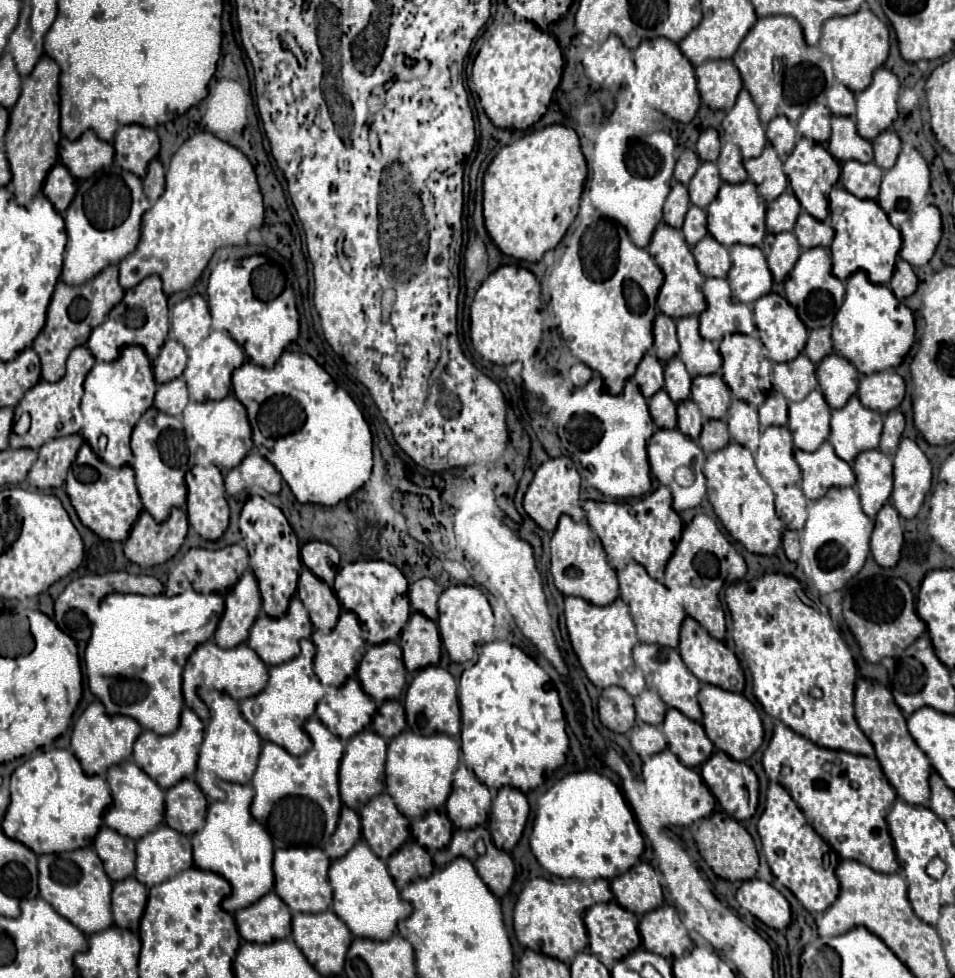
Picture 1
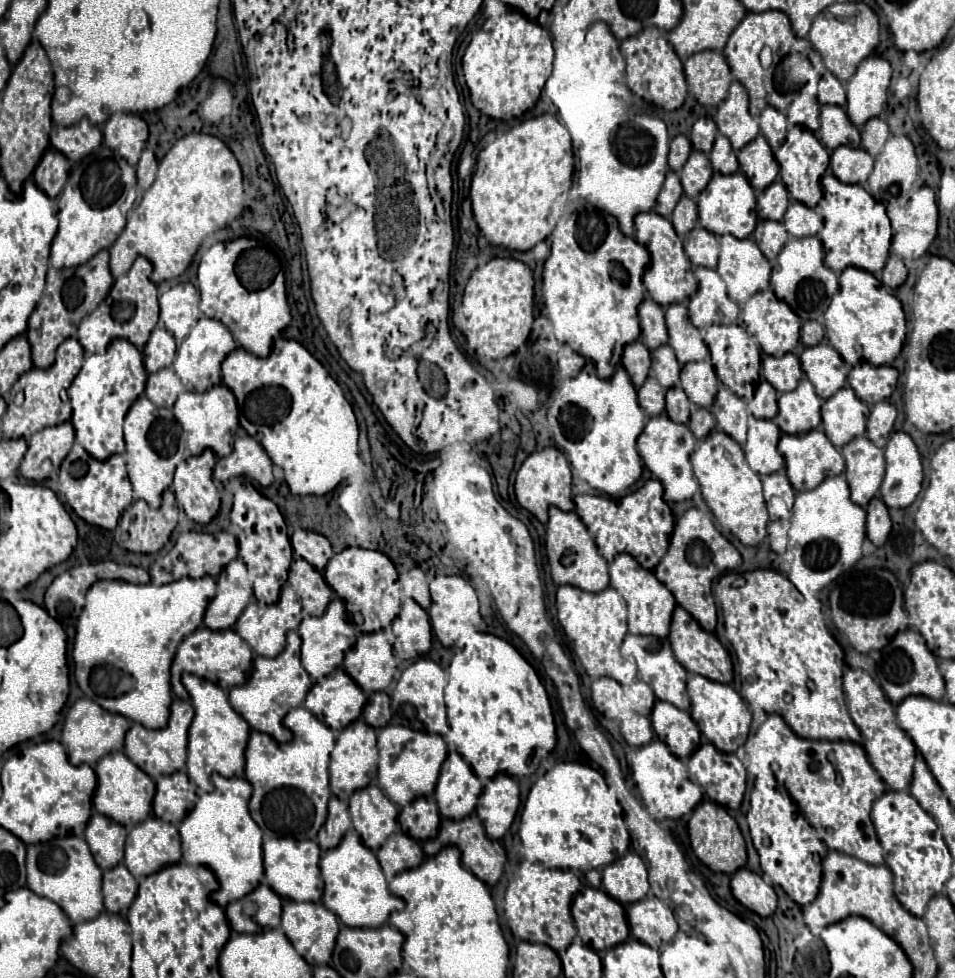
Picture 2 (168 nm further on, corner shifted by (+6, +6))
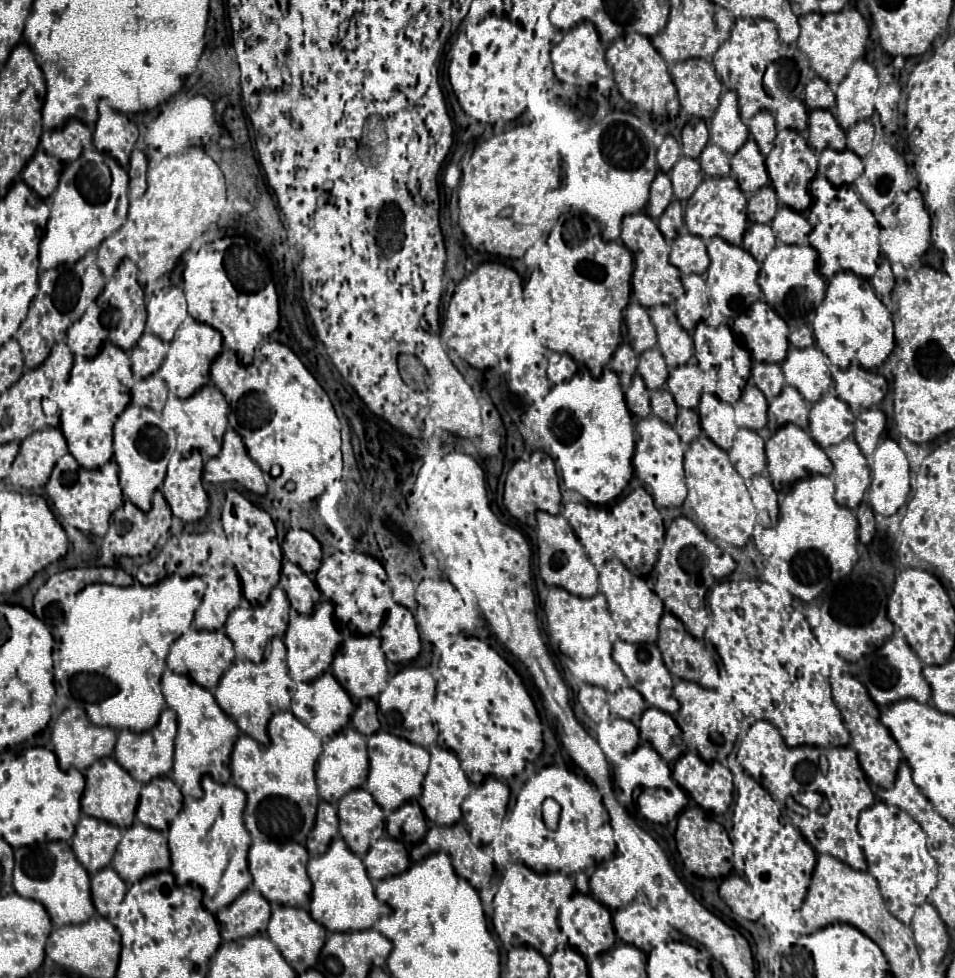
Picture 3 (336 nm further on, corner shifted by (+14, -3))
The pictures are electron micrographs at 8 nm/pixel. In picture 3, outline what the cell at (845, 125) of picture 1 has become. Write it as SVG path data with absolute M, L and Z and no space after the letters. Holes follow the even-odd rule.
M818 109L810 113L808 119L808 143L814 151L822 151L826 147L844 151L846 149L846 133L836 123L830 111Z

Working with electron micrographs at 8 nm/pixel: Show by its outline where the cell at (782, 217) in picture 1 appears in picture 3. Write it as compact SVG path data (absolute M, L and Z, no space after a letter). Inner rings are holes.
M766 185L756 191L754 197L748 201L748 219L752 223L770 223L778 211L778 197L776 191Z

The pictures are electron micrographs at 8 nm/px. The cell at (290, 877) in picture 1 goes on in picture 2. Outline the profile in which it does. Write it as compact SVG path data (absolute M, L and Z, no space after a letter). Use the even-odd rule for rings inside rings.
M270 838L264 842L264 872L268 886L282 898L294 902L318 902L322 898L320 846L314 840Z

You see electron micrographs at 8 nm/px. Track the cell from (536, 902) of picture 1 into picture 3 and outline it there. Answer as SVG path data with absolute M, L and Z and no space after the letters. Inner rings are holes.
M516 863L508 869L506 881L498 887L492 901L492 925L496 937L504 945L530 945L544 957L558 945L558 907L566 893L572 893L572 879L564 873L536 873L534 869Z

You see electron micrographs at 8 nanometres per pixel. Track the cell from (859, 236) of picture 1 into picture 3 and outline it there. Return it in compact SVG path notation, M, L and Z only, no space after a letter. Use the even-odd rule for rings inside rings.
M816 177L810 185L812 195L812 213L814 213L814 227L808 233L804 243L792 245L806 245L818 251L820 259L820 273L830 279L838 271L852 271L862 277L872 277L878 269L878 233L880 227L872 215L872 211L856 197L850 185L832 185L826 177Z

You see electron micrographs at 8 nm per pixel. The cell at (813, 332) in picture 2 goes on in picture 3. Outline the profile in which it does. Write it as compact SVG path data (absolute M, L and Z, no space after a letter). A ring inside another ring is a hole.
M800 327L800 329L792 331L792 335L790 335L790 347L804 349L804 347L810 347L812 343L814 343L814 337L808 327Z

